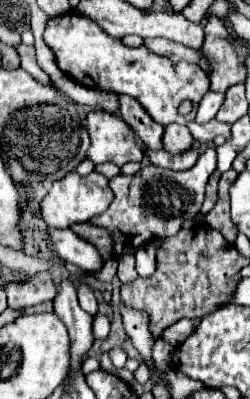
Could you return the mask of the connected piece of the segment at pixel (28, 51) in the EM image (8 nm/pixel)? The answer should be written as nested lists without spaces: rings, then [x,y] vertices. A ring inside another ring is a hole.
[[[19,43],[17,47],[17,53],[19,53],[19,59],[21,59],[21,68],[25,69],[27,73],[31,73],[39,83],[45,83],[45,85],[53,85],[51,77],[39,67],[36,59],[35,47]]]

